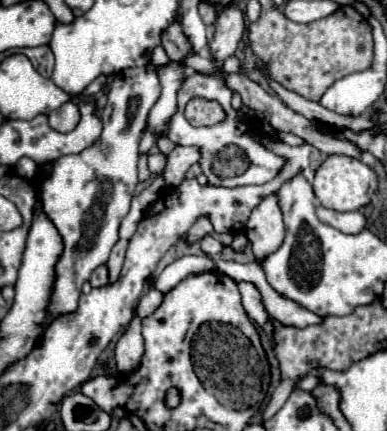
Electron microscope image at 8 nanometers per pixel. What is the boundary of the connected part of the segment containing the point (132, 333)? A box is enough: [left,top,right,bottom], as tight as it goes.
[115,315,145,373]

